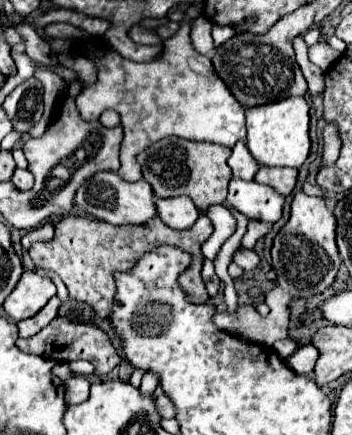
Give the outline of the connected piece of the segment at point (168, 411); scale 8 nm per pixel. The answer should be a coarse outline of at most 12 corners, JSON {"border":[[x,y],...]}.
{"border":[[160,386],[155,402],[163,419],[174,418],[176,409]]}

